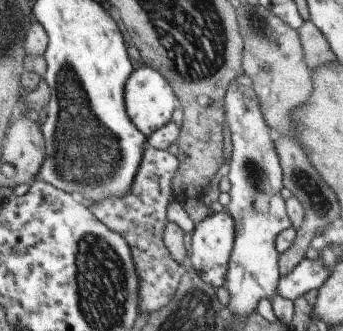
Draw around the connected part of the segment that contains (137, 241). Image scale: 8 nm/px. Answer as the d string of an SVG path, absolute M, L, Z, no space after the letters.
M147 144L144 149L144 160L141 161L131 192L125 197L107 197L105 201L99 203L91 199L85 204L101 223L105 223L111 231L121 235L131 247L137 275L141 280L141 313L157 312L171 304L176 299L181 280L186 274L180 263L173 259L164 241L165 230L170 222L167 219L167 207L171 203L169 199L172 192L175 192L174 181L180 165L178 156L169 153L168 150L155 149L151 144Z

